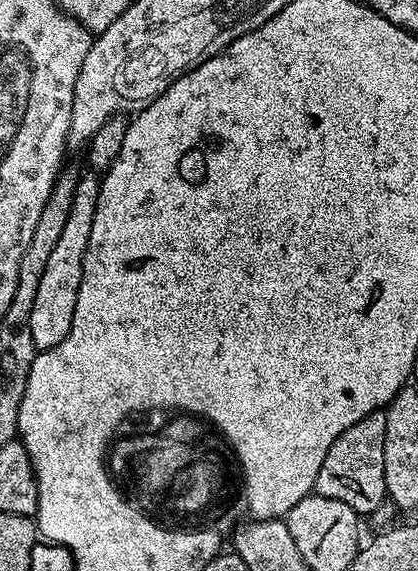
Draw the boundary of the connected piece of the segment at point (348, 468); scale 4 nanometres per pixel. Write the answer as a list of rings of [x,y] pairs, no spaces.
[[[383,410],[362,417],[358,425],[350,425],[350,429],[346,429],[346,433],[339,435],[334,445],[330,445],[322,461],[322,469],[318,469],[315,494],[334,497],[334,501],[342,501],[345,505],[350,505],[350,509],[354,509],[357,515],[368,517],[386,500],[388,493],[384,480],[385,441],[386,417]]]

